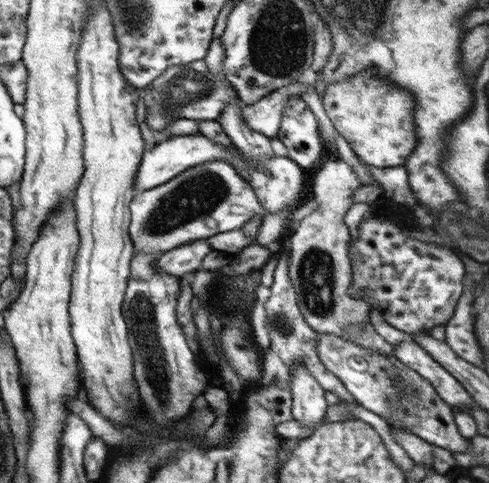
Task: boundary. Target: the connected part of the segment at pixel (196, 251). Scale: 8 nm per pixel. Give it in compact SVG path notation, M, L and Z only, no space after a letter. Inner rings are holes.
M206 238L193 240L178 248L163 252L155 266L166 274L182 278L186 272L198 271L203 258L212 250Z

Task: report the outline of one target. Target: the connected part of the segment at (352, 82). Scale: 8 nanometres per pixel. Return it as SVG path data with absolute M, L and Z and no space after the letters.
M370 67L330 83L321 101L338 134L349 142L351 149L364 163L376 168L402 167L416 148L416 100L400 86L394 86L392 90L392 82L378 78L374 70Z

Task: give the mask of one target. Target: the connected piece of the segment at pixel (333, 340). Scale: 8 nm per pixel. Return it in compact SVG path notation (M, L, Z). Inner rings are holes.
M318 333L316 354L326 369L354 396L358 405L381 416L390 425L401 424L431 445L446 448L451 453L469 451L469 439L460 436L453 410L446 406L446 402L441 400L426 378L404 366L394 355L372 354L372 351L368 352L356 344L338 339L334 334L322 333ZM394 375L398 375L402 382L392 380ZM410 388L414 388L416 394L412 394Z

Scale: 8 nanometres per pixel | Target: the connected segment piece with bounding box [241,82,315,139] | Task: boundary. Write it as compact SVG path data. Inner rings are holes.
M292 83L287 87L277 88L269 95L251 105L242 105L241 117L250 129L266 136L268 139L277 137L285 104L290 97L300 97L308 88L315 84Z

